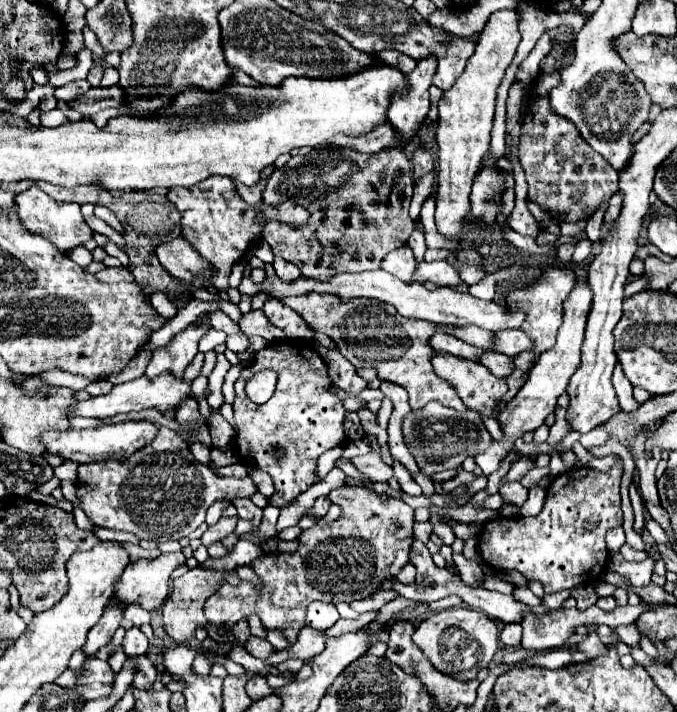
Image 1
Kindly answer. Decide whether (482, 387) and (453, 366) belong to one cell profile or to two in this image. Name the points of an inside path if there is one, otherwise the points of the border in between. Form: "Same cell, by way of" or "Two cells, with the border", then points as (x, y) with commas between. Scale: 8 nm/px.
Same cell, by way of (466, 380)

